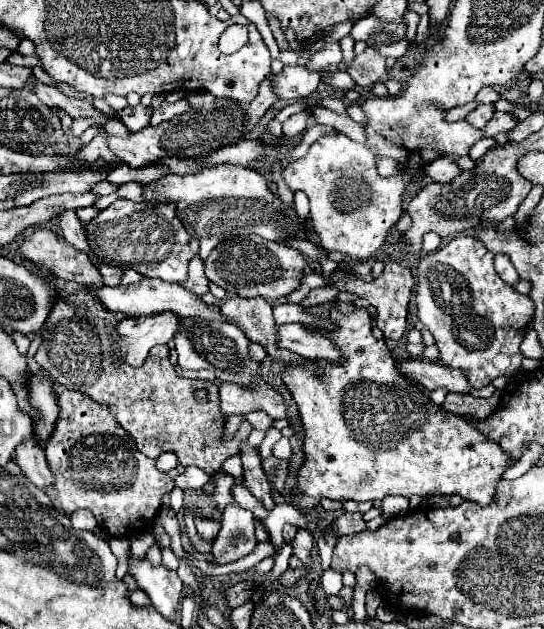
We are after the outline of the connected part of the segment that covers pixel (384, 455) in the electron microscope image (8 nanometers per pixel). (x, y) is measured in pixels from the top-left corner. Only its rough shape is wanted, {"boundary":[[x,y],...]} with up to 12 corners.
{"boundary":[[365,308],[347,356],[283,370],[305,426],[301,510],[459,494],[487,506],[497,442],[397,374]]}

